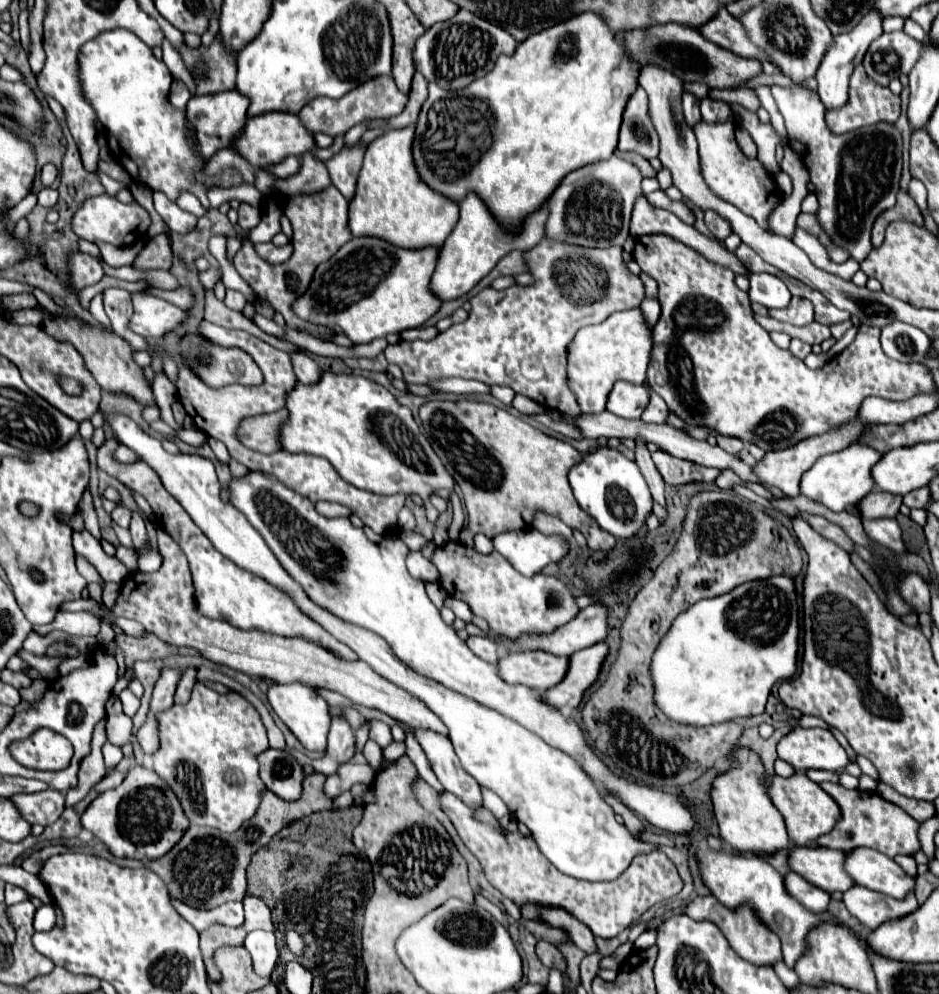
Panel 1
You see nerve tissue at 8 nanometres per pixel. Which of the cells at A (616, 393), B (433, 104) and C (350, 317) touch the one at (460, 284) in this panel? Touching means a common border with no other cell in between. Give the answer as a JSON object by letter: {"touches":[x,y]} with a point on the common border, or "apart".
{"A":"apart","B":{"touches":[495,218]},"C":{"touches":[430,279]}}

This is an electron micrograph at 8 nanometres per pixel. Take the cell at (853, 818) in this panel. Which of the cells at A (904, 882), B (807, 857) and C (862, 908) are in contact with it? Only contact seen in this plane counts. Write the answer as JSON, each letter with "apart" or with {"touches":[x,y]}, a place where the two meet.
{"A":{"touches":[870,848]},"B":{"touches":[829,847]},"C":"apart"}

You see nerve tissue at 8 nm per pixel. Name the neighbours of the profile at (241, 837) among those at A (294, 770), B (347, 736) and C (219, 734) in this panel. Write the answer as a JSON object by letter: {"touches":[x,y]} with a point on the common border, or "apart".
{"A":{"touches":[283,798]},"B":{"touches":[320,772]},"C":{"touches":[238,827]}}

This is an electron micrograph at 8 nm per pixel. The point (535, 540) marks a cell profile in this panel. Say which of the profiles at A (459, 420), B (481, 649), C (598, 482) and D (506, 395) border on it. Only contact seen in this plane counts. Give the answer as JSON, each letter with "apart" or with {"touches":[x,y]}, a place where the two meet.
{"A":{"touches":[511,531]},"B":"apart","C":"apart","D":"apart"}

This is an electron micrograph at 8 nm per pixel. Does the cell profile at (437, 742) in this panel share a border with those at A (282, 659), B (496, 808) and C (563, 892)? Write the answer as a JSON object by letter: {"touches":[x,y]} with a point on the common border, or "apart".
{"A":{"touches":[431,729]},"B":{"touches":[481,794]},"C":{"touches":[461,799]}}

